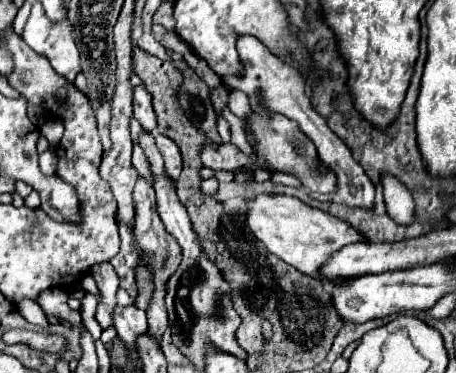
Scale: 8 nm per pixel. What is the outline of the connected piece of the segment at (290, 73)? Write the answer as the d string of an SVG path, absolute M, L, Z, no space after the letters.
M242 36L237 40L237 51L240 59L245 66L244 78L224 78L222 77L222 83L226 83L228 86L235 88L236 90L242 90L248 94L250 98L250 108L254 112L260 112L260 104L264 102L266 110L270 112L276 112L276 114L284 114L286 118L298 122L300 130L310 136L310 140L314 142L316 150L318 150L318 156L322 162L326 162L334 174L336 174L336 180L338 180L338 190L334 194L328 194L328 196L318 196L316 200L322 200L322 202L338 202L338 204L348 204L348 206L372 206L374 202L374 184L370 182L370 178L366 176L364 168L354 160L350 148L344 144L344 140L340 140L326 124L326 120L322 116L316 114L312 102L310 102L310 94L306 98L306 82L300 74L298 68L294 68L292 64L288 62L282 62L280 58L272 54L262 42L258 42L256 38L252 36Z

